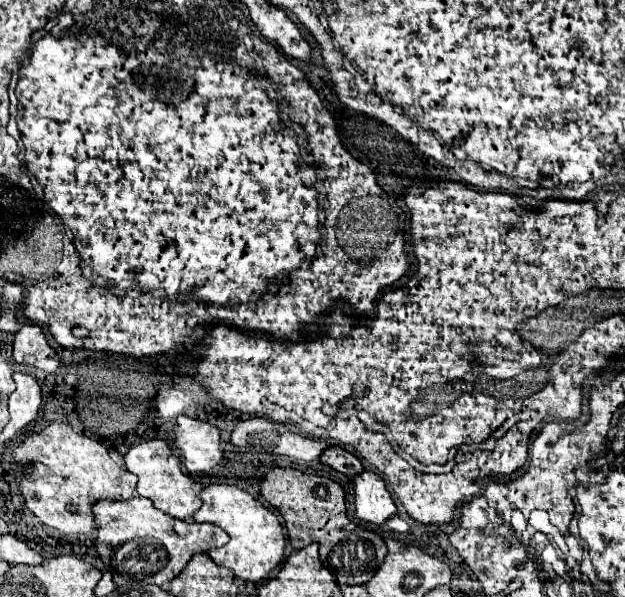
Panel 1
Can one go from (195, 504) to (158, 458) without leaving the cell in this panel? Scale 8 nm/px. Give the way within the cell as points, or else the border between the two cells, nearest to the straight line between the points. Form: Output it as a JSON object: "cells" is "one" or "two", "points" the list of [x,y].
{"cells":"one","points":[[191,506],[181,481]]}

